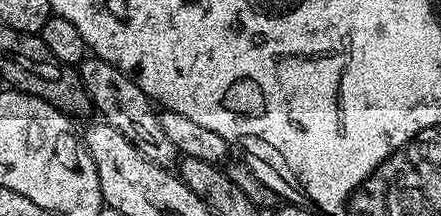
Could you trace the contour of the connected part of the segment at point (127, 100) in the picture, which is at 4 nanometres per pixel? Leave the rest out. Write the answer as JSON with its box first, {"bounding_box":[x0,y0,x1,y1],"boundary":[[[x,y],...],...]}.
{"bounding_box":[77,57,176,168],"boundary":[[[94,57],[84,59],[77,70],[85,85],[85,93],[91,99],[91,106],[96,112],[99,110],[98,118],[102,122],[113,125],[113,129],[117,129],[117,133],[137,149],[137,153],[149,157],[149,161],[157,166],[170,168],[176,162],[175,146],[169,137],[165,137],[165,129],[161,129],[156,104],[128,75],[109,65],[109,61]]]}

